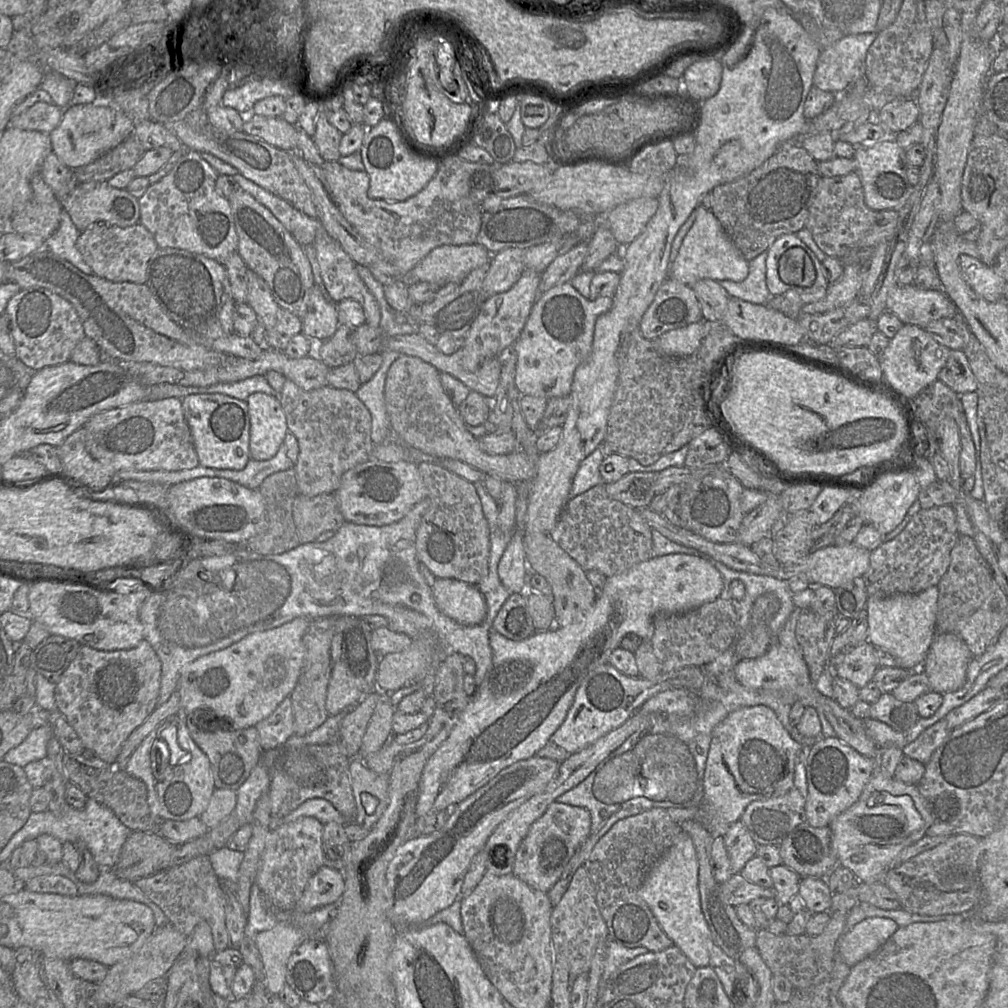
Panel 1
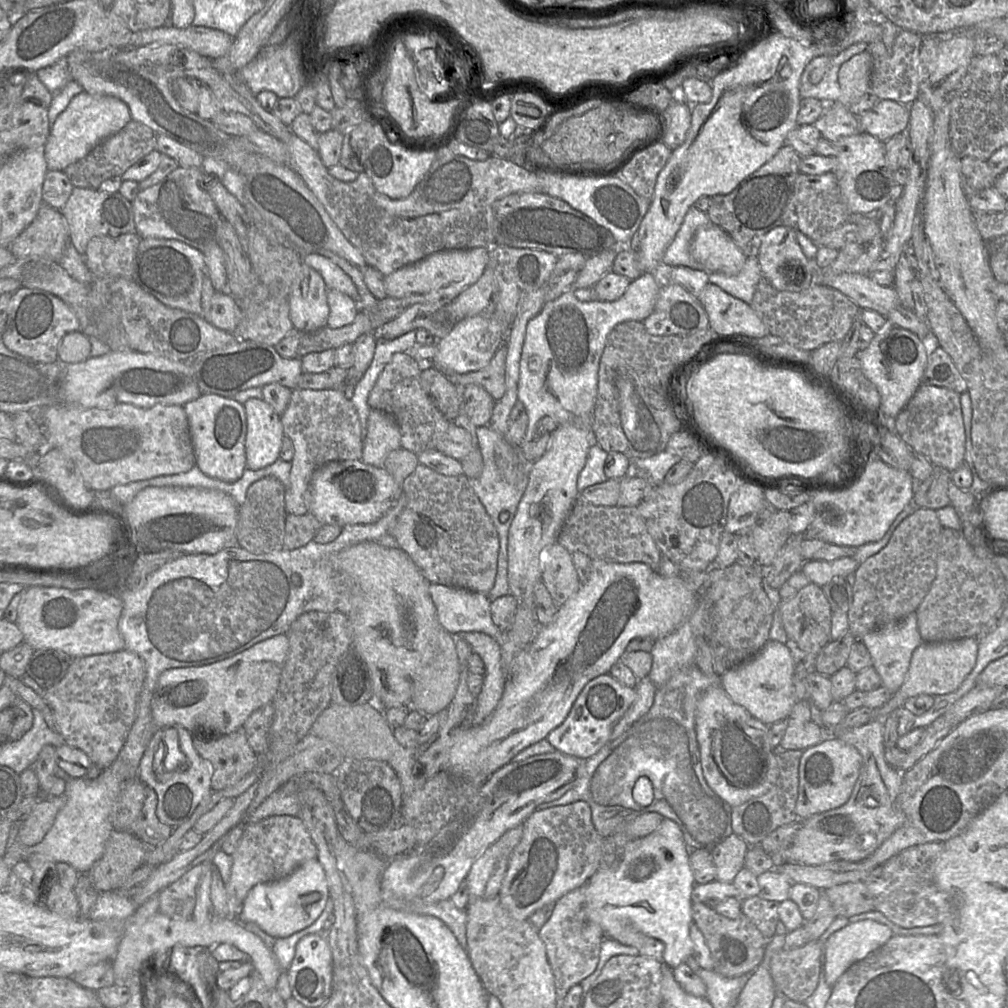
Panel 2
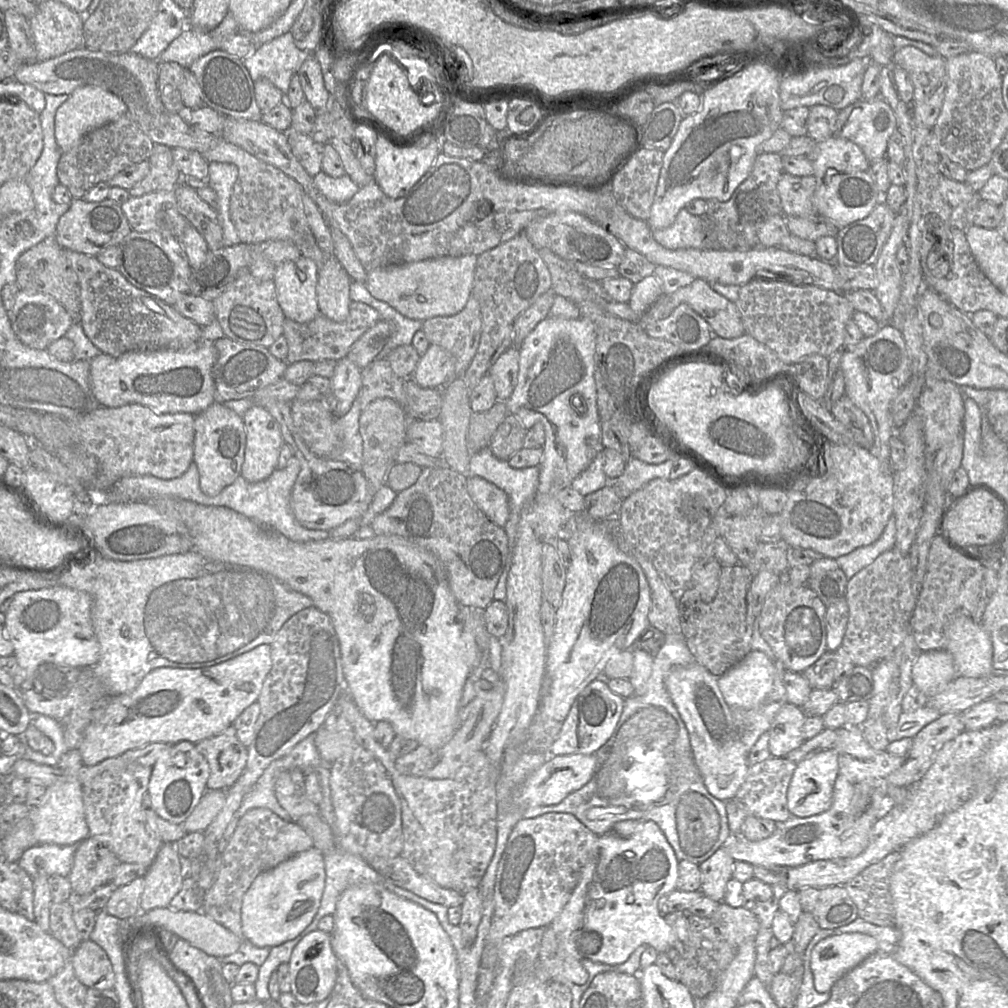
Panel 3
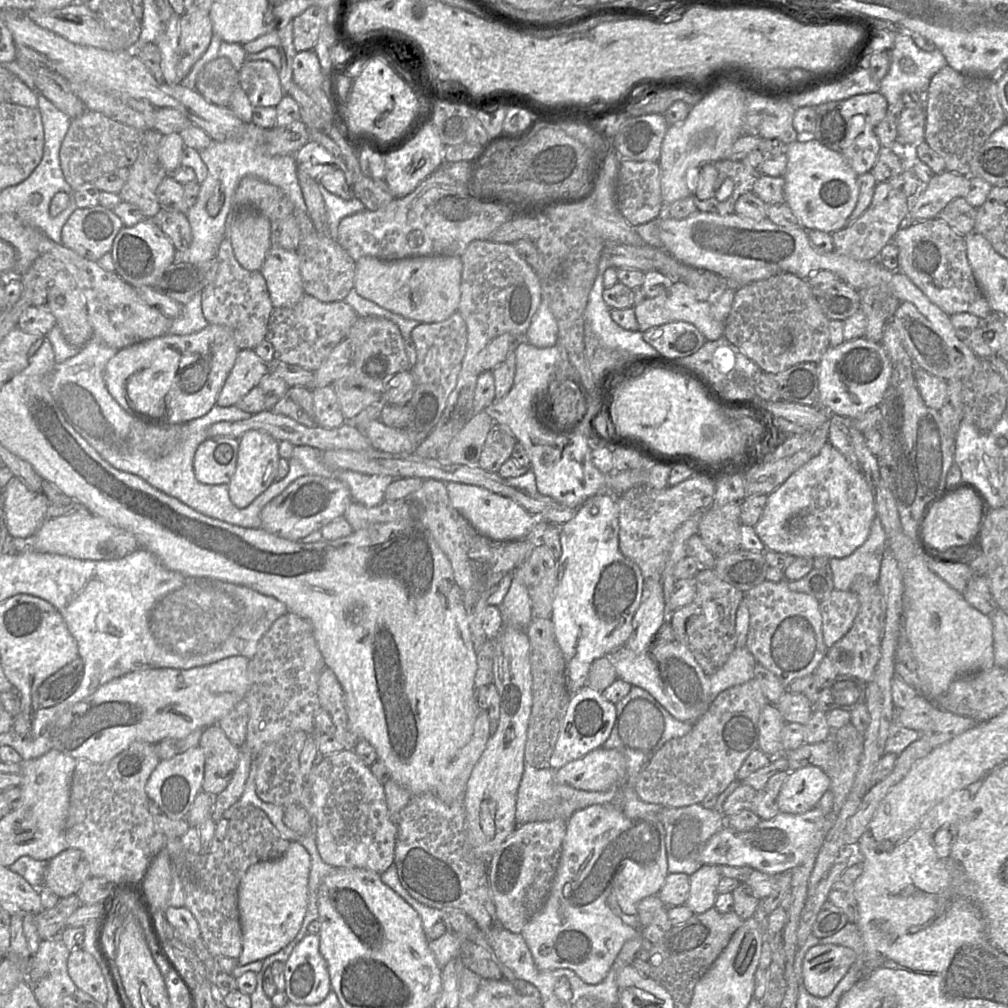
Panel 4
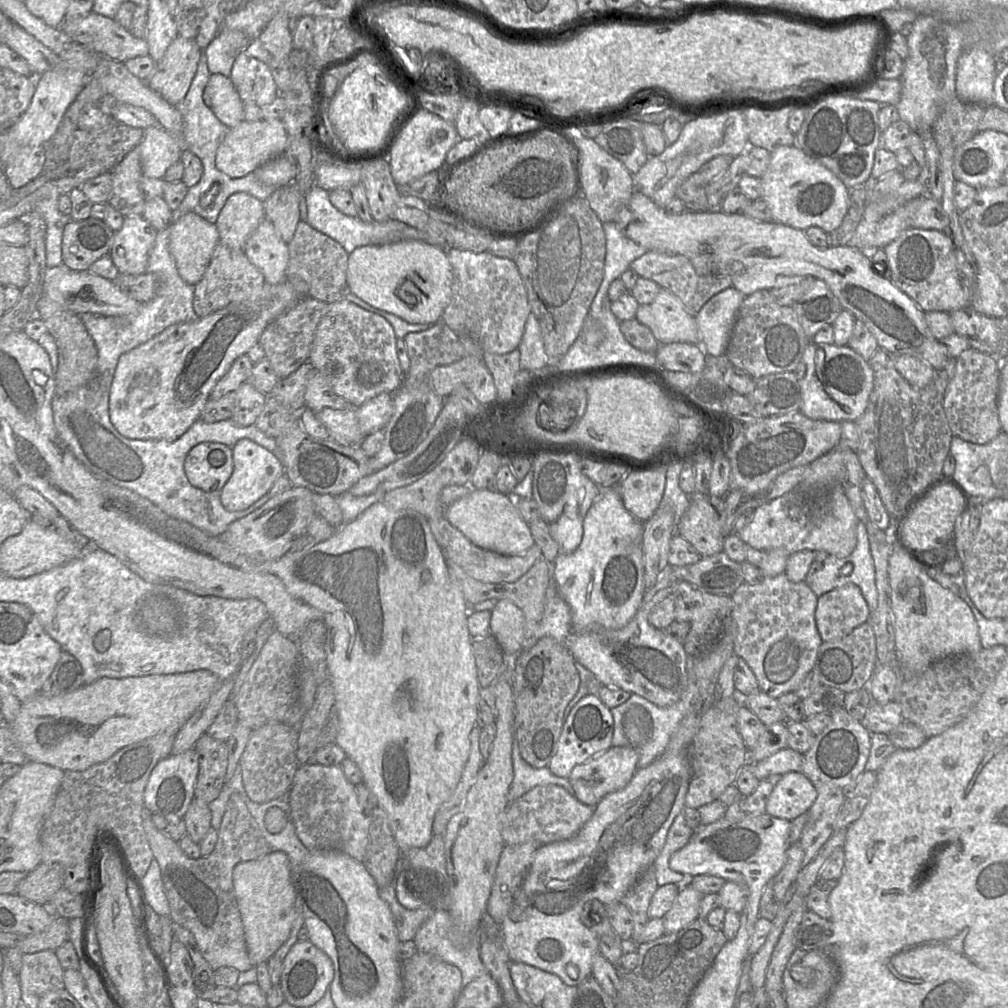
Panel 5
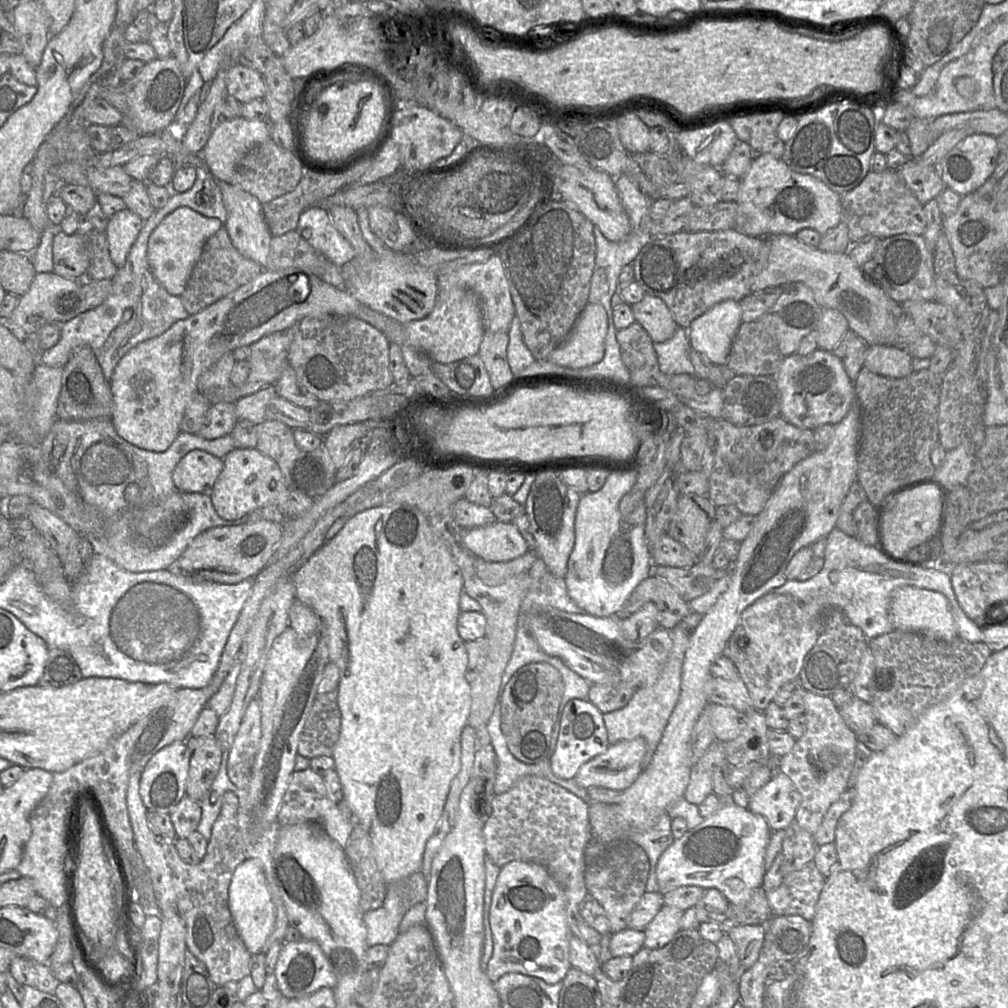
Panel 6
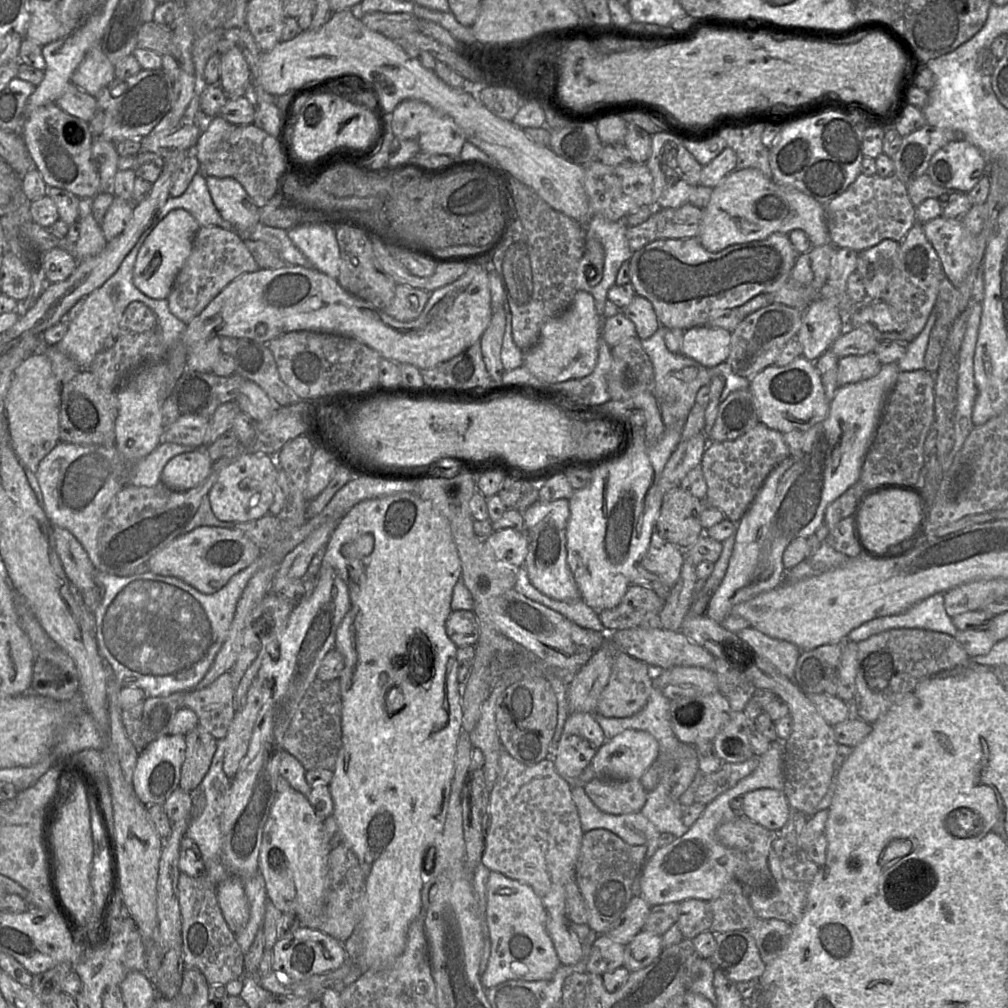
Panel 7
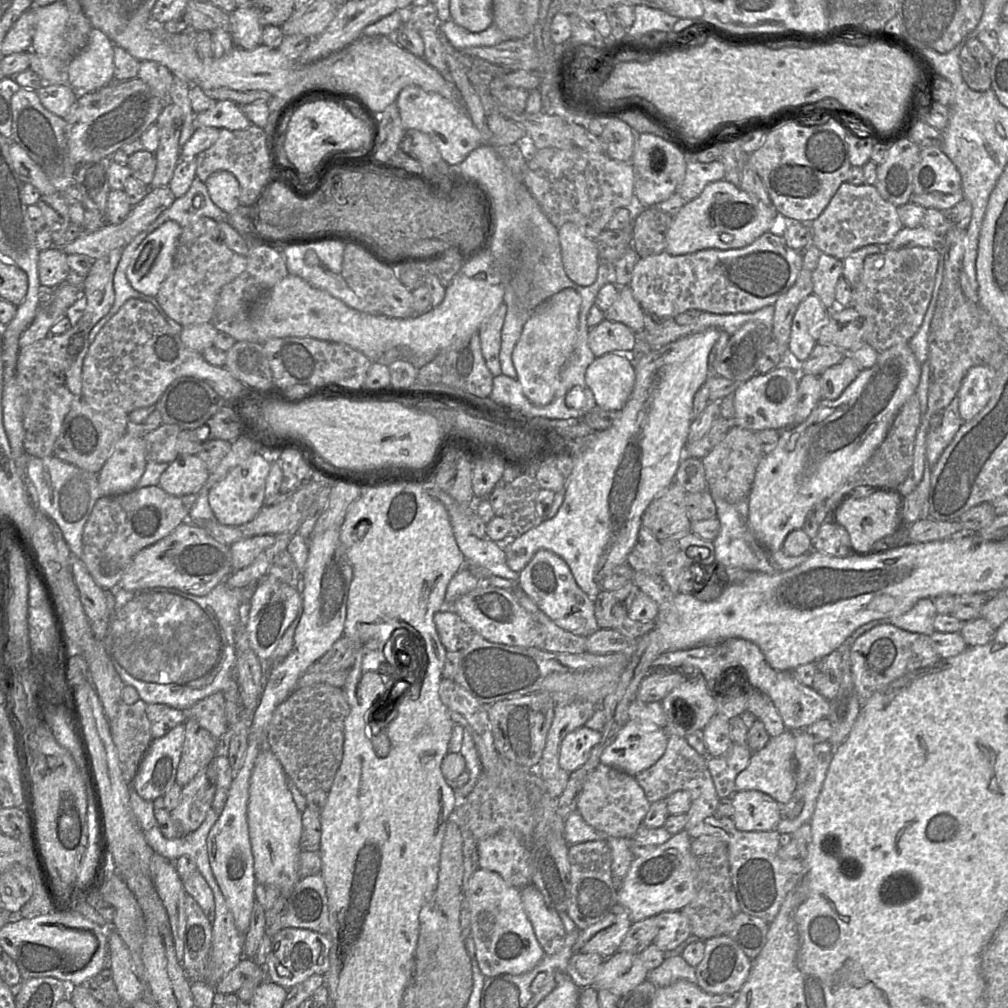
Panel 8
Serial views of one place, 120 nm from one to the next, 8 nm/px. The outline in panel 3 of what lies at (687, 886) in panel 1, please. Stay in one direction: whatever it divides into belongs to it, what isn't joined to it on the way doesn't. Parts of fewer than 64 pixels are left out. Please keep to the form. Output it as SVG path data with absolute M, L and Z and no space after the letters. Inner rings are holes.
M646 820L641 829L628 838L611 833L600 835L595 857L586 864L569 901L549 926L555 930L564 948L581 962L616 966L624 963L641 945L650 945L658 952L665 952L679 939L657 904L662 896L676 890L678 865L673 848L652 820Z

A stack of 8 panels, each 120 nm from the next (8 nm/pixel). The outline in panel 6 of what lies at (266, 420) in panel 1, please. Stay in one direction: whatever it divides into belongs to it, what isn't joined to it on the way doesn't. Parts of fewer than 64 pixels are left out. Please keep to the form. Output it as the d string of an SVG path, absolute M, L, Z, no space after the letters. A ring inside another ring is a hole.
M234 448L223 460L223 469L209 492L218 515L225 520L237 520L266 506L276 506L283 514L289 488L278 464L256 448Z

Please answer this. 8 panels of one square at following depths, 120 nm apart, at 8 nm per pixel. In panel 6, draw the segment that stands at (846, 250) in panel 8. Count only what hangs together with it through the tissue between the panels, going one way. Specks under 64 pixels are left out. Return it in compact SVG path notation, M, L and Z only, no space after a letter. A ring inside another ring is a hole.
M894 170L870 171L857 187L840 195L841 221L848 227L851 244L857 244L866 236L885 239L898 234L922 235L925 231L924 206Z

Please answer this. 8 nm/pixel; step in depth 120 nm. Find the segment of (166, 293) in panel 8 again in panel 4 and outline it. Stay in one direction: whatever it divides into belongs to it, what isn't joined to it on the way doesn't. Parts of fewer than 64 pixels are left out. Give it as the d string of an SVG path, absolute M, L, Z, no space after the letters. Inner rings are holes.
M226 237L220 244L216 260L216 277L201 292L203 315L209 324L227 327L240 350L254 350L266 339L268 321L274 309L266 281L260 271L249 271L240 265Z

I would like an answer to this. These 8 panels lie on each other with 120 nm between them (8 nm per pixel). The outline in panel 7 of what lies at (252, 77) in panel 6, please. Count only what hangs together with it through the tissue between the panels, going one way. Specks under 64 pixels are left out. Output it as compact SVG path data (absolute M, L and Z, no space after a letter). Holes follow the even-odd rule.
M238 46L221 54L218 85L230 98L249 96L253 87L251 68Z

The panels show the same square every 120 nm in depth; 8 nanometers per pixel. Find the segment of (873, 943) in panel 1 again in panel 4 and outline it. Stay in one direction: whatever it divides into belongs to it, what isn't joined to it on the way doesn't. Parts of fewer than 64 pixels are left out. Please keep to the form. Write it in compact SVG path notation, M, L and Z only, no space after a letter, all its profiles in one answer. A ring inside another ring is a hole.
M817 944L806 954L802 976L806 990L813 996L828 996L856 962L858 954L836 944Z

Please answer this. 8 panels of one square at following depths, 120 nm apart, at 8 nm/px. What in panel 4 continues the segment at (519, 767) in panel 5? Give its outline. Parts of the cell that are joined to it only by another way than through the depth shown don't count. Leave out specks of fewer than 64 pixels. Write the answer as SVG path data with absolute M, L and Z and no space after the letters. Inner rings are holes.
M525 762L523 776L516 796L515 821L518 825L527 822L549 820L553 818L570 818L574 812L595 804L613 804L620 794L620 788L608 791L579 790L556 781L555 770L535 768Z

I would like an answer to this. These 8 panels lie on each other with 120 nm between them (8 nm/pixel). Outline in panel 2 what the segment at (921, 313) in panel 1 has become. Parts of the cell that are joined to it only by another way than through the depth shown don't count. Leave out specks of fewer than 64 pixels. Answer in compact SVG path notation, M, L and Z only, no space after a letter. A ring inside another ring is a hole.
M840 273L823 276L823 285L840 291L852 299L860 309L874 310L885 317L894 308L901 306L893 286L879 285L867 275Z

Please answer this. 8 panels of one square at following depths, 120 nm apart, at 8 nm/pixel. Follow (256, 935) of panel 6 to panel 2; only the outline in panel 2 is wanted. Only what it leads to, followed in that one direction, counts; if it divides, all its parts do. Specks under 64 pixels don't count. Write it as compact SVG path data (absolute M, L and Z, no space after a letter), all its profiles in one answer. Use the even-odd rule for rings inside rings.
M317 858L298 866L286 877L256 884L246 895L237 921L253 922L271 937L284 938L310 926L330 898L325 870Z

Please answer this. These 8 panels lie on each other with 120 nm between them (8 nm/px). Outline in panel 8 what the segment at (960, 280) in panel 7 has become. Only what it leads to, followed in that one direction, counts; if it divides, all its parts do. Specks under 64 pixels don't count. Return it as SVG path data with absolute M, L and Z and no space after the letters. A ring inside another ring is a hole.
M923 226L903 227L887 246L882 247L893 250L913 247L931 248L937 250L943 257L944 236Z

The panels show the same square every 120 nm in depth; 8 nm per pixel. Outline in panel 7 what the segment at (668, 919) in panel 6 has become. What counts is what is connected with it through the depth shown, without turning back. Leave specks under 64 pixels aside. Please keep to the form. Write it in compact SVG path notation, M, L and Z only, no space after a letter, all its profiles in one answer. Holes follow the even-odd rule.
M641 930L626 946L624 964L630 973L650 965L661 953L662 936Z

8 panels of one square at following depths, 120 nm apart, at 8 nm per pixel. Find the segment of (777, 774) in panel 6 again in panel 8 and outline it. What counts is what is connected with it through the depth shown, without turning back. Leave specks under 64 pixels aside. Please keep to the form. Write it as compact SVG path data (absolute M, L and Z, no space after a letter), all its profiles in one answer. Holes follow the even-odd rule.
M737 791L731 797L734 813L731 816L740 831L776 830L782 820L781 805L771 796L755 791Z

